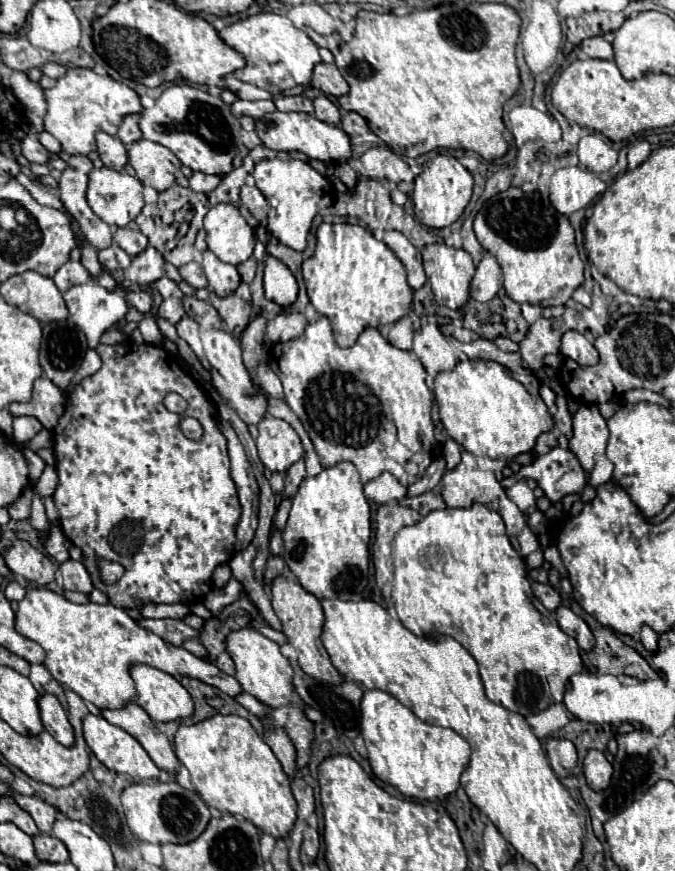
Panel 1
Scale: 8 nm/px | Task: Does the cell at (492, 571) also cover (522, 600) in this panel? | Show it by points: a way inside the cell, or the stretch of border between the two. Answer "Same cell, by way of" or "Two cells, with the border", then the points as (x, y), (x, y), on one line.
Same cell, by way of (515, 575)

